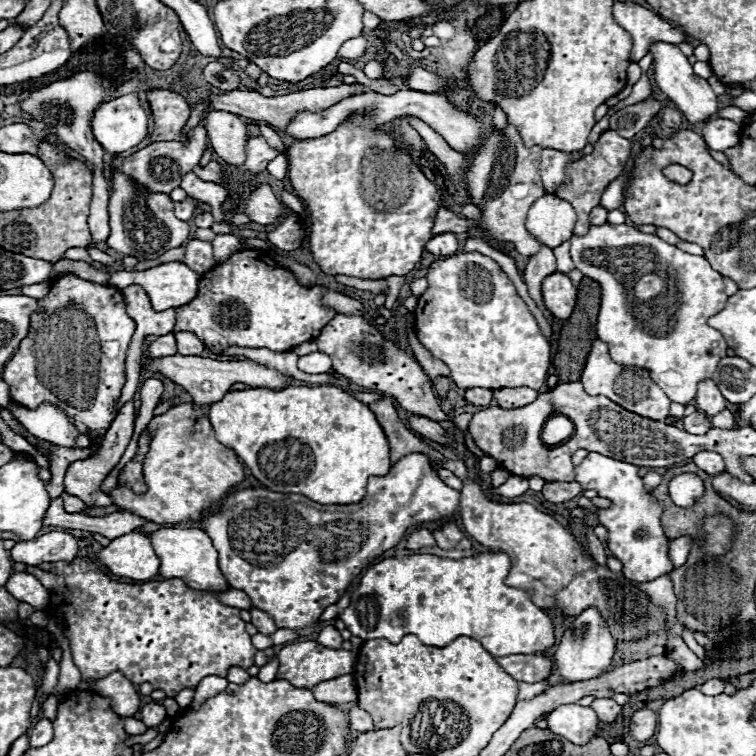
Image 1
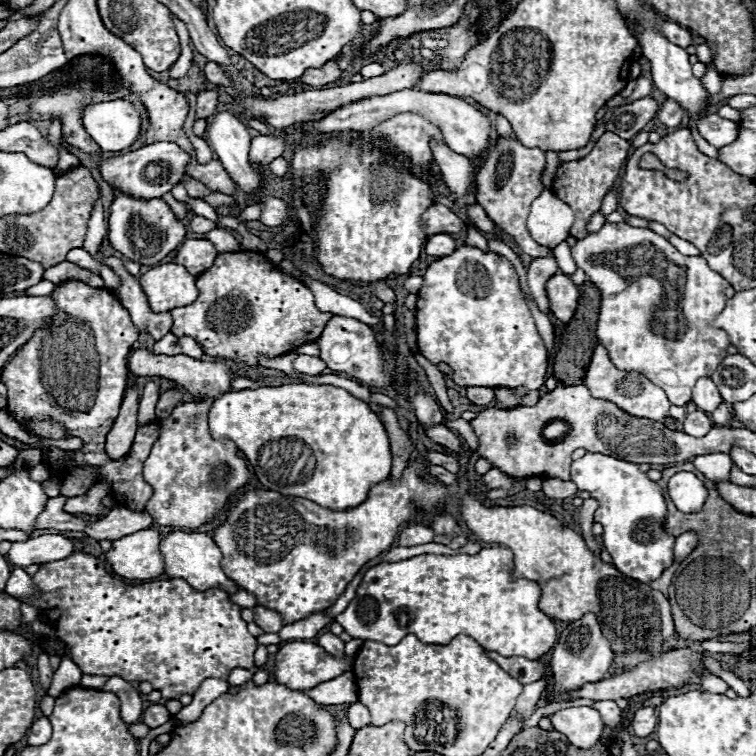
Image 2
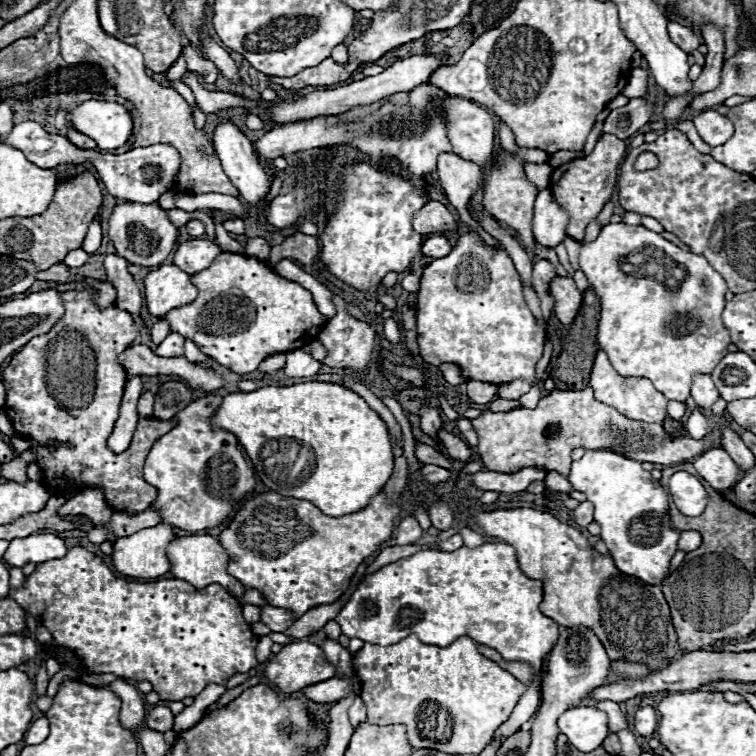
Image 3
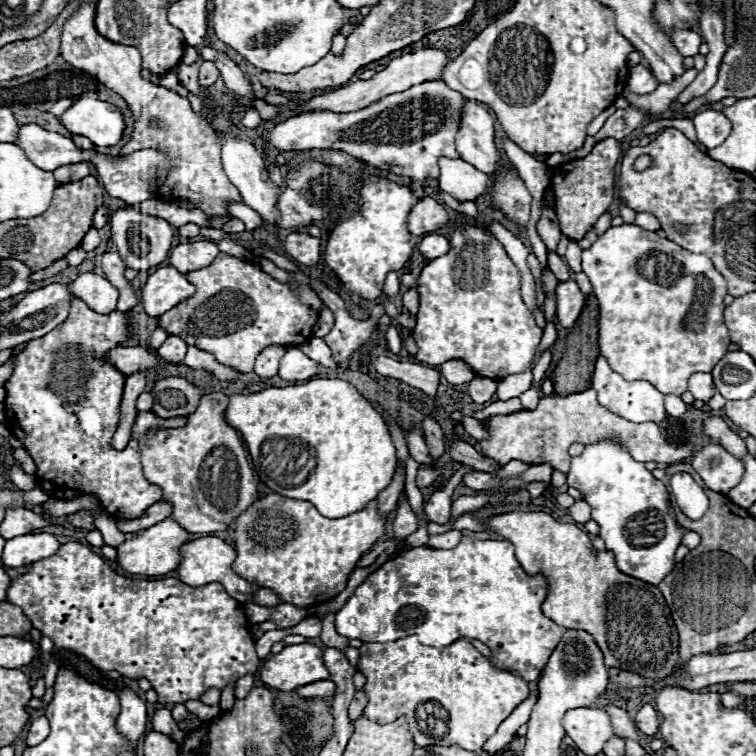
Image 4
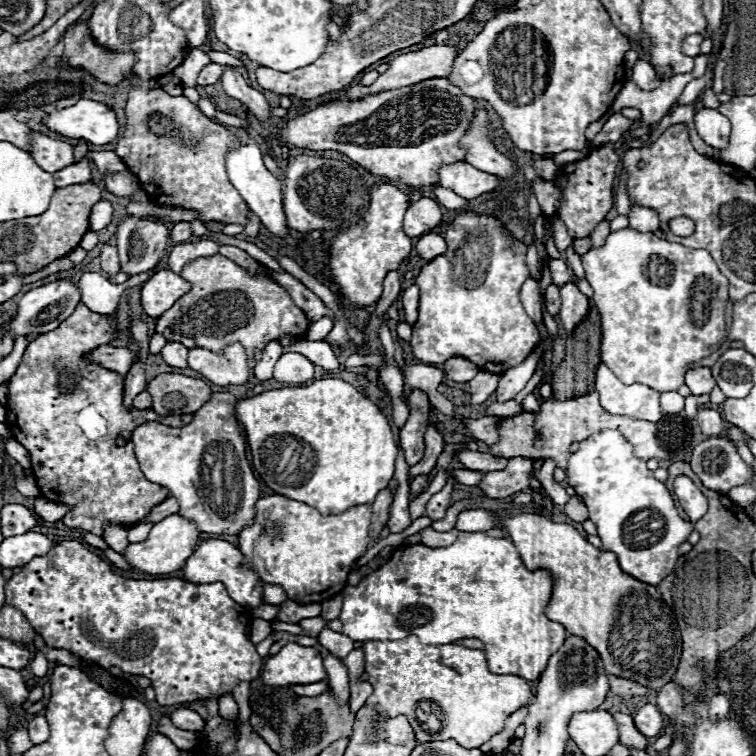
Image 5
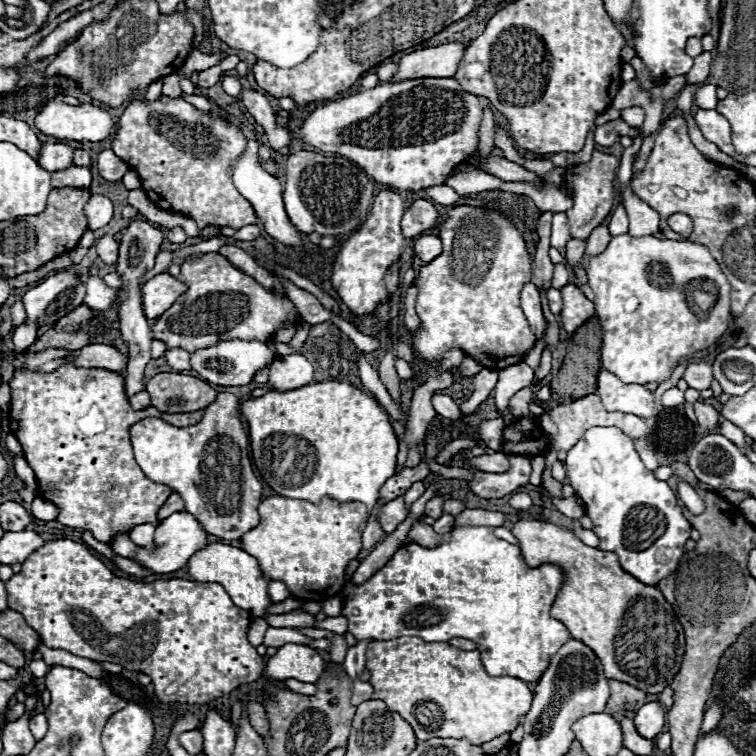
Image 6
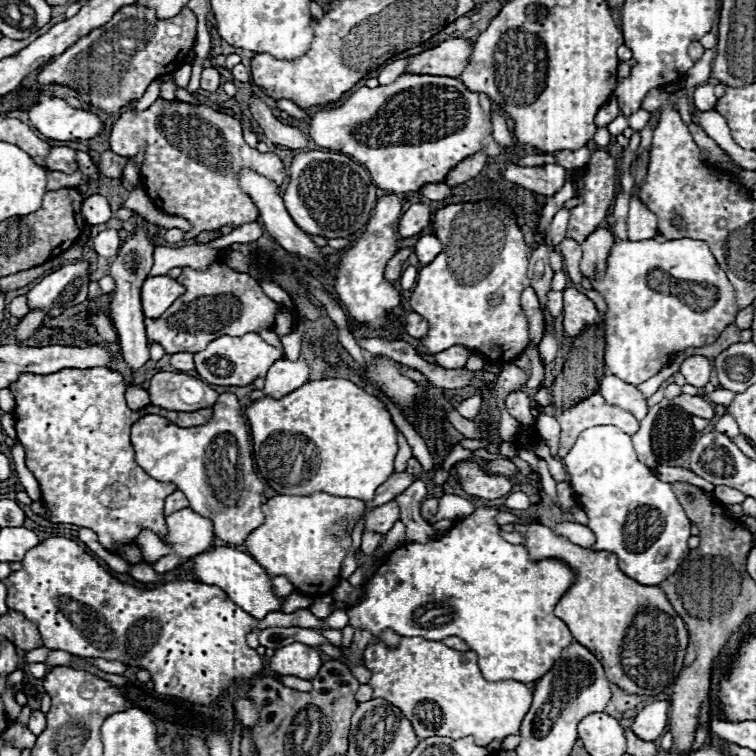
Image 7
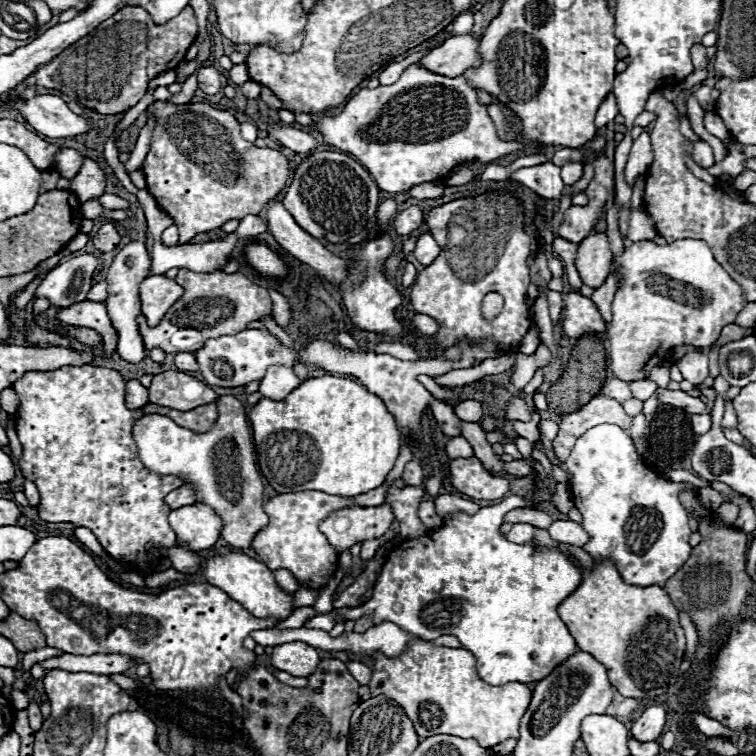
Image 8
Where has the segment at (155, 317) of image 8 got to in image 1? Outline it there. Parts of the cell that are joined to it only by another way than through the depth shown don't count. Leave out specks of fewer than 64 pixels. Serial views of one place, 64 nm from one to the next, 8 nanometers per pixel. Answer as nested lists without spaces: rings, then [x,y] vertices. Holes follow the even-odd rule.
[[[70,248],[64,252],[64,258],[68,260],[84,260],[84,262],[90,262],[90,264],[96,264],[96,266],[102,266],[98,262],[92,262],[90,256],[88,256],[88,250],[86,248]],[[168,262],[142,272],[116,272],[108,284],[120,290],[130,284],[142,286],[152,302],[152,308],[156,312],[162,312],[192,302],[198,294],[198,280],[200,274],[190,270],[184,262]]]

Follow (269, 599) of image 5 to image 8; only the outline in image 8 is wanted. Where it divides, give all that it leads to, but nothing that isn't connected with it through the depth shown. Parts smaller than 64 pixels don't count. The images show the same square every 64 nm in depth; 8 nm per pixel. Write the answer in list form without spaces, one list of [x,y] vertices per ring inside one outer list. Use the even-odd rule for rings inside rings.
[[[276,570],[274,574],[276,574],[276,582],[278,582],[278,586],[280,586],[284,592],[292,594],[292,592],[296,592],[296,590],[300,588],[300,584],[296,582],[296,578],[294,578],[288,570]]]

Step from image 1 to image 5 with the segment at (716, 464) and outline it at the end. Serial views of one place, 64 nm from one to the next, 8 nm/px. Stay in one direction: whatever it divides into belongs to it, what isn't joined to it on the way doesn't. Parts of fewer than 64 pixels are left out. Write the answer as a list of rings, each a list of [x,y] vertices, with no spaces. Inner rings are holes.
[[[708,438],[698,444],[692,452],[690,466],[708,490],[722,494],[754,476],[746,462],[738,456],[736,448],[724,438]]]

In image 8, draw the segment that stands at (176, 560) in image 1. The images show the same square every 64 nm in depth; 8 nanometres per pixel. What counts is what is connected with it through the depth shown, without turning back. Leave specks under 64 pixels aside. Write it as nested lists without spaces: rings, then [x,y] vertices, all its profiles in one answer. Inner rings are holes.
[[[226,552],[226,554],[204,558],[200,564],[200,572],[204,574],[208,584],[222,588],[232,600],[242,604],[256,618],[274,616],[274,618],[284,620],[292,614],[292,594],[282,592],[274,580],[274,572],[268,570],[262,562],[256,562],[254,558],[246,554]]]

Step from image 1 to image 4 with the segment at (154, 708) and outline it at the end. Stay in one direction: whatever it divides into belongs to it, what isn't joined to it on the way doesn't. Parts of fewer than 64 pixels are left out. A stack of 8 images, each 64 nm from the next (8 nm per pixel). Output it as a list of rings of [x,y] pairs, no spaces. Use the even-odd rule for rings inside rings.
[[[168,708],[156,710],[150,722],[152,722],[152,730],[154,730],[154,732],[162,732],[162,734],[176,734],[176,732],[178,732],[176,720],[172,718],[172,714],[170,714]]]

